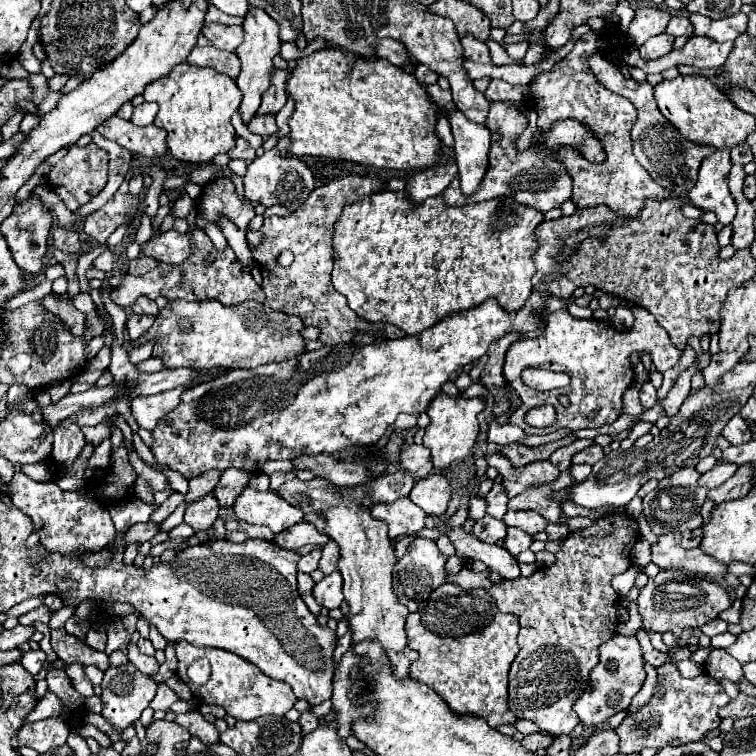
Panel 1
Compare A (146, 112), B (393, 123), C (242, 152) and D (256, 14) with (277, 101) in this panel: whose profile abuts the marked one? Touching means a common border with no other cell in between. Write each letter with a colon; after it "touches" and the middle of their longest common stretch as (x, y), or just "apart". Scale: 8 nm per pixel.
A: apart
B: touches (284, 87)
C: apart
D: touches (265, 91)

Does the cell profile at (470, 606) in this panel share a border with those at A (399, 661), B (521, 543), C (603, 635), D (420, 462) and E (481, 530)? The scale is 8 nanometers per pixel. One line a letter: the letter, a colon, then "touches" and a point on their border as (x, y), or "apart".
A: touches (414, 660)
B: apart
C: touches (517, 635)
D: apart
E: apart

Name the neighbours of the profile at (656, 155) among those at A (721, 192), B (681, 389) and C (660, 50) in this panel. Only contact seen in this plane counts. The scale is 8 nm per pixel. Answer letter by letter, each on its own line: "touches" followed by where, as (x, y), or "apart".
A: touches (698, 172)
B: apart
C: apart

